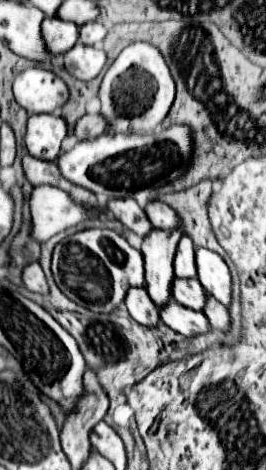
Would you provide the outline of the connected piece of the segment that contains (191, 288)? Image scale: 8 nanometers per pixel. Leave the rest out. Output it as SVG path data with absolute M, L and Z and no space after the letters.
M176 279L172 295L180 305L194 311L204 311L206 291L196 279Z

